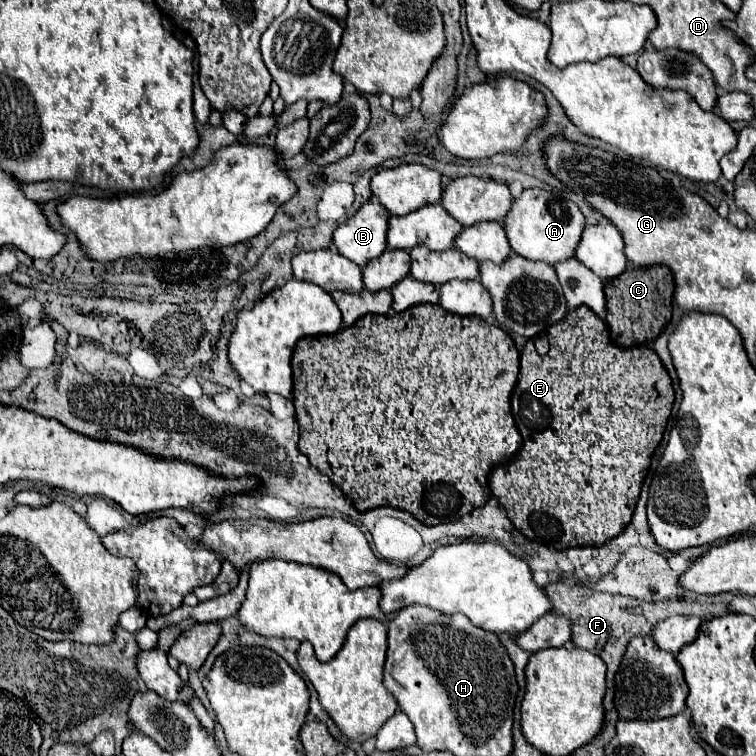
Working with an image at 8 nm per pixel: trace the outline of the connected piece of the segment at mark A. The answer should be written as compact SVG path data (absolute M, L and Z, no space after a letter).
M525 189L521 197L513 199L513 205L503 219L507 241L517 255L523 255L525 259L545 261L551 265L573 257L583 227L585 219L573 201L555 197L553 193L543 189Z

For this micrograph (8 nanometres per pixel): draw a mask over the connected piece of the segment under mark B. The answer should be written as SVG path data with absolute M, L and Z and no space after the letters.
M379 201L363 203L353 217L333 231L337 251L359 267L379 257L387 249L387 217L389 213Z

